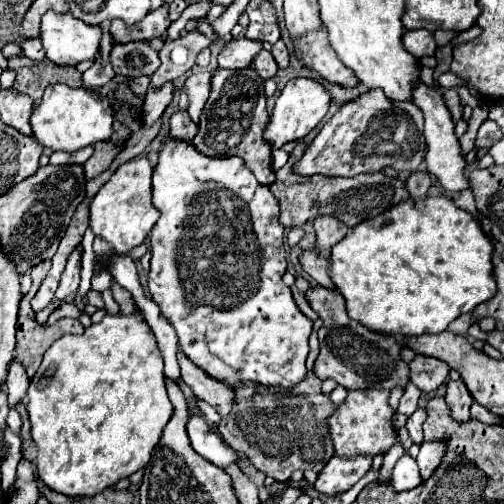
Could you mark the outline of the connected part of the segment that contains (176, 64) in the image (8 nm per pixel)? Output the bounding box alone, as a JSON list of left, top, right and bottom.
[152,31,210,88]

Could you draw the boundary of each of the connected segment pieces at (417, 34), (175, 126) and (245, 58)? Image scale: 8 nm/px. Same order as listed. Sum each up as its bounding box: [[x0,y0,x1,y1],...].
[[402,30,436,58],[170,110,196,142],[220,38,262,70]]

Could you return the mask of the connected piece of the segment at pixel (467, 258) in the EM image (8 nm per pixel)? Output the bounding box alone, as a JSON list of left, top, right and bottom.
[330,198,496,336]

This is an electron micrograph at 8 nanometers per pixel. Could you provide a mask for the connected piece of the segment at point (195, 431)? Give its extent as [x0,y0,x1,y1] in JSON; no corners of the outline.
[188,416,238,470]

